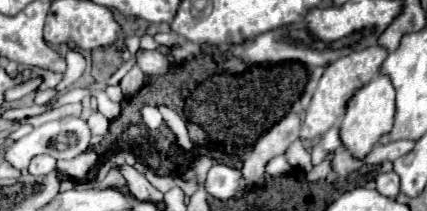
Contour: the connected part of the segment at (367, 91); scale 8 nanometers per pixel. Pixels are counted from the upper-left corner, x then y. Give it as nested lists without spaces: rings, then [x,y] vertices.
[[[380,73],[370,83],[356,89],[356,93],[346,101],[346,113],[340,121],[342,147],[358,161],[366,159],[366,155],[380,145],[380,137],[392,131],[394,117],[396,117],[396,89],[388,81],[388,77]]]

